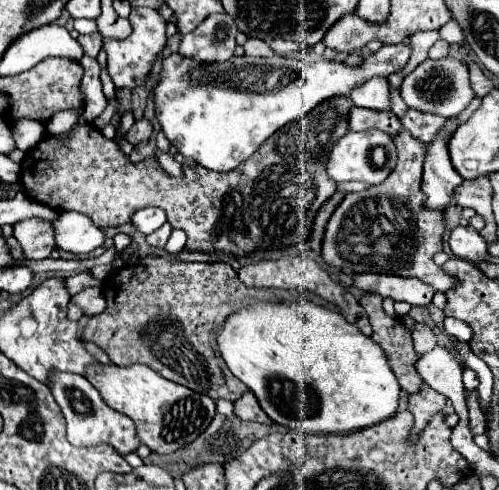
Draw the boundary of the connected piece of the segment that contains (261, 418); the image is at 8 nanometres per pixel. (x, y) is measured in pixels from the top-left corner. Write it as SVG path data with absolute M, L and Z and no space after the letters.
M246 392L242 398L234 402L234 414L248 422L260 422L260 424L272 424L272 420L266 416L266 412L260 408L256 396L252 392Z

